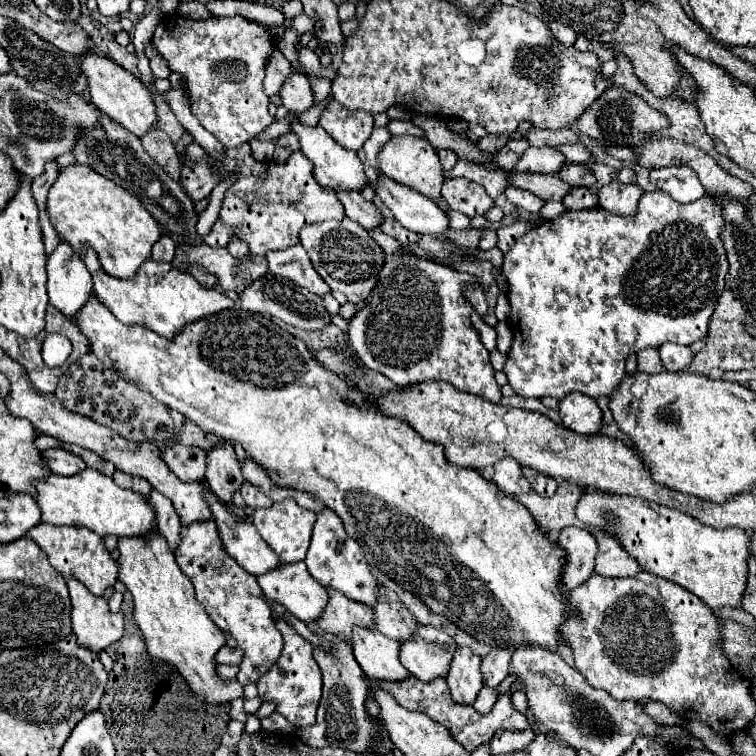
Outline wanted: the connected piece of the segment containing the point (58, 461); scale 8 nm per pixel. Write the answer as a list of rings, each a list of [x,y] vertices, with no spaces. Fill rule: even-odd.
[[[50,448],[46,454],[46,460],[54,474],[60,476],[74,476],[86,468],[84,460],[80,456],[74,456],[72,452],[66,452],[64,448]]]

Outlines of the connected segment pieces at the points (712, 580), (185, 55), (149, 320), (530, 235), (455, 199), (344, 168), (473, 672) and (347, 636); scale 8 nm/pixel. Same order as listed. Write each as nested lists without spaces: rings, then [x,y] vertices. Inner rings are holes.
[[[586,488],[578,500],[576,518],[614,536],[618,544],[638,562],[640,570],[686,588],[712,610],[722,606],[740,606],[750,556],[748,536],[740,528],[716,530],[704,526],[688,514],[682,514],[680,510],[638,500],[634,496],[610,496],[608,492]]]
[[[164,16],[152,36],[152,44],[168,62],[168,68],[186,78],[192,114],[226,148],[238,148],[250,142],[274,122],[268,112],[270,100],[262,88],[264,66],[274,40],[256,22],[242,16],[208,20]]]
[[[88,250],[84,258],[86,268],[90,270],[94,278],[94,292],[96,298],[124,324],[148,324],[150,330],[156,334],[172,340],[182,328],[194,320],[206,318],[214,312],[228,310],[234,306],[234,300],[228,298],[224,292],[218,290],[206,290],[198,284],[198,280],[190,272],[178,272],[172,264],[146,260],[142,268],[138,268],[138,276],[134,280],[118,280],[102,272],[102,266],[98,262],[98,256]]]
[[[656,190],[656,192],[646,192],[640,198],[638,212],[630,216],[616,216],[606,212],[604,208],[590,208],[590,210],[568,210],[556,220],[548,220],[538,228],[528,230],[522,238],[516,240],[514,248],[510,248],[504,254],[504,264],[502,264],[502,274],[508,282],[508,302],[510,302],[510,314],[508,314],[508,326],[512,330],[512,348],[508,352],[508,360],[504,364],[504,374],[508,378],[508,384],[512,390],[522,396],[522,398],[544,398],[552,396],[562,400],[570,392],[582,392],[590,398],[598,396],[608,396],[626,376],[624,362],[628,354],[638,352],[642,348],[660,348],[664,342],[676,342],[676,344],[692,344],[696,340],[704,340],[708,334],[708,320],[714,312],[714,304],[724,292],[726,284],[726,274],[728,274],[728,260],[726,252],[720,240],[720,232],[724,228],[722,220],[722,210],[714,204],[712,196],[702,196],[696,202],[690,204],[680,204],[670,198],[670,194]]]
[[[468,178],[446,180],[442,186],[442,196],[452,210],[464,212],[466,216],[486,214],[494,206],[494,200],[486,194],[484,186]]]
[[[298,120],[292,122],[292,132],[300,138],[300,146],[302,146],[302,154],[314,164],[314,178],[318,180],[318,184],[322,184],[328,190],[362,190],[368,186],[366,174],[362,170],[362,162],[358,160],[356,152],[344,150],[334,138],[330,138],[330,134],[326,130],[322,130],[320,126],[304,126]]]
[[[458,648],[448,672],[448,688],[452,698],[458,704],[472,706],[478,692],[482,690],[482,674],[480,674],[482,658],[474,654],[470,648]]]
[[[328,590],[328,606],[324,610],[322,620],[318,620],[320,630],[334,634],[336,638],[344,640],[346,644],[352,644],[352,628],[364,626],[364,628],[376,628],[374,624],[374,612],[366,608],[360,602],[348,600],[346,596],[338,594],[336,590]]]

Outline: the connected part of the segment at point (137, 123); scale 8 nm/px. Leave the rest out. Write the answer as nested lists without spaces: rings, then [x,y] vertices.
[[[88,54],[82,58],[82,72],[88,76],[90,84],[90,100],[92,104],[108,114],[112,120],[122,124],[126,130],[130,130],[136,136],[144,136],[150,128],[154,128],[154,122],[158,120],[156,106],[152,92],[128,70],[120,68],[108,58],[102,58],[100,54]]]

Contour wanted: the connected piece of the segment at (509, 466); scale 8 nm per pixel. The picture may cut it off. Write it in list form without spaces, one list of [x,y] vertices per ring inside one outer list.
[[[510,458],[494,464],[494,478],[492,480],[496,482],[496,486],[502,492],[506,492],[510,496],[514,496],[518,492],[530,492],[532,490],[532,486],[528,484],[528,480],[520,472],[520,464],[516,460],[510,460]]]

